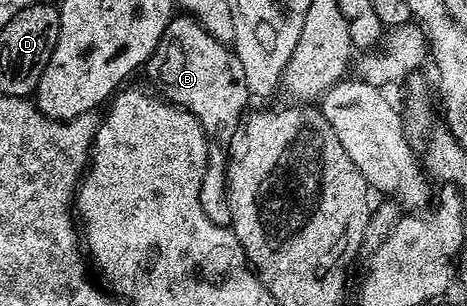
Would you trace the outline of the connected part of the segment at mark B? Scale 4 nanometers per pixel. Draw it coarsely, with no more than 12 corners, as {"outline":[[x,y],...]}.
{"outline":[[176,16],[148,57],[211,145],[202,212],[231,227],[225,147],[249,109],[229,43]]}

